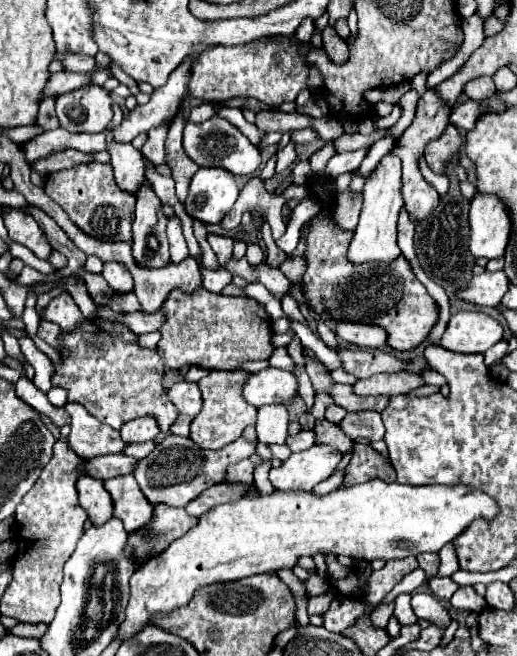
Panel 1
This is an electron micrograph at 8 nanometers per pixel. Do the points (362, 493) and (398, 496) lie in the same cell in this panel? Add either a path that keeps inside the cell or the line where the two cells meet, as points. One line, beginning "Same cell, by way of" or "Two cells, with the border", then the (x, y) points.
Same cell, by way of (380, 499)

